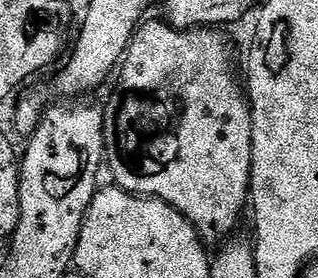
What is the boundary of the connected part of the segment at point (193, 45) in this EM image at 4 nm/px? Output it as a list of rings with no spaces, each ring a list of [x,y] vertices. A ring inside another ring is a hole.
[[[158,20],[158,21],[154,21],[154,22],[152,22],[152,23],[151,23],[151,25],[146,25],[146,24],[143,24],[143,25],[142,25],[142,26],[141,26],[141,28],[139,28],[139,29],[138,29],[138,30],[137,30],[137,32],[135,32],[135,34],[134,34],[134,40],[133,40],[133,41],[131,41],[131,42],[130,42],[130,48],[129,48],[129,49],[127,49],[127,51],[126,51],[126,55],[125,55],[125,58],[124,58],[124,64],[123,64],[123,65],[122,65],[122,66],[121,66],[121,69],[120,69],[120,74],[121,74],[121,73],[122,73],[122,85],[123,85],[123,87],[124,87],[124,88],[126,88],[126,89],[127,89],[127,91],[128,91],[128,92],[130,92],[130,93],[143,93],[143,97],[130,97],[130,98],[128,98],[128,99],[127,99],[127,101],[126,101],[126,102],[124,102],[124,103],[123,103],[123,105],[122,105],[122,110],[120,110],[120,111],[119,111],[119,113],[118,113],[118,161],[117,161],[117,160],[115,160],[115,161],[114,161],[114,162],[113,162],[113,167],[114,167],[114,169],[115,169],[115,179],[116,179],[116,181],[117,181],[117,188],[120,188],[120,189],[123,189],[123,190],[124,190],[124,191],[125,191],[125,193],[132,193],[132,194],[135,194],[135,195],[137,195],[137,196],[140,196],[140,197],[153,197],[153,198],[154,198],[154,200],[156,200],[156,201],[163,201],[163,202],[164,202],[164,203],[166,203],[166,204],[168,204],[168,205],[170,205],[170,206],[171,206],[171,207],[172,207],[172,208],[174,208],[174,209],[175,209],[175,210],[176,210],[176,211],[180,211],[180,212],[181,212],[181,213],[182,213],[182,214],[184,214],[184,215],[185,215],[185,216],[186,216],[186,217],[187,217],[187,218],[188,218],[188,219],[189,219],[189,220],[190,220],[190,221],[191,221],[191,222],[192,222],[192,224],[193,224],[193,225],[194,225],[194,229],[195,229],[195,231],[196,231],[196,232],[198,232],[198,235],[199,235],[199,237],[201,237],[201,238],[202,238],[202,240],[203,240],[203,242],[205,242],[205,244],[206,244],[206,245],[207,245],[207,246],[210,246],[210,247],[213,247],[213,245],[214,245],[214,244],[216,244],[216,243],[217,243],[217,241],[222,241],[222,240],[223,240],[223,241],[222,241],[222,242],[225,242],[225,241],[226,241],[226,240],[227,240],[227,238],[226,238],[226,239],[225,239],[225,237],[226,237],[226,236],[228,236],[228,235],[229,235],[229,233],[230,233],[230,232],[232,232],[232,231],[233,231],[233,229],[234,229],[234,228],[236,228],[236,227],[237,227],[237,225],[238,225],[238,220],[240,220],[240,219],[241,219],[241,217],[242,217],[242,212],[244,212],[244,211],[245,211],[245,209],[246,209],[246,212],[247,212],[247,209],[248,209],[248,202],[249,202],[249,201],[250,201],[250,172],[251,172],[251,171],[252,171],[252,119],[251,119],[251,118],[250,118],[250,102],[249,102],[249,100],[247,100],[247,98],[246,98],[246,97],[245,97],[245,96],[242,96],[242,97],[238,97],[238,89],[237,89],[237,87],[236,87],[236,86],[234,86],[234,77],[233,77],[233,75],[232,75],[232,74],[230,74],[230,73],[229,73],[229,71],[228,71],[228,70],[226,70],[226,69],[225,69],[225,67],[224,67],[224,66],[222,66],[222,65],[214,65],[214,66],[210,66],[210,64],[212,64],[212,63],[213,63],[213,61],[214,61],[214,57],[213,57],[213,55],[212,55],[212,54],[210,54],[210,45],[209,45],[209,41],[210,41],[210,37],[209,37],[209,35],[208,35],[208,34],[206,34],[206,33],[209,33],[209,32],[206,32],[206,31],[202,31],[202,32],[198,32],[198,31],[179,31],[179,30],[177,30],[177,29],[174,29],[174,28],[172,28],[172,27],[171,27],[171,25],[167,25],[167,24],[165,24],[165,23],[163,23],[163,22],[162,22],[162,21],[161,21],[161,20]],[[197,65],[206,65],[206,66],[204,66],[204,67],[203,67],[203,69],[202,69],[202,74],[200,74],[200,75],[199,75],[199,77],[198,77],[198,78],[196,78],[196,79],[195,79],[195,81],[182,81],[182,82],[180,82],[180,83],[179,83],[179,85],[178,85],[178,89],[179,89],[179,91],[180,91],[180,92],[182,92],[182,126],[180,126],[180,127],[179,127],[179,129],[178,129],[178,134],[176,134],[176,135],[175,135],[175,137],[174,137],[174,142],[172,142],[172,143],[171,143],[171,145],[170,145],[170,149],[166,149],[166,141],[165,141],[165,139],[164,139],[164,138],[162,138],[162,137],[158,137],[158,138],[156,138],[156,139],[155,139],[155,141],[154,141],[154,124],[156,124],[156,123],[157,123],[157,121],[158,121],[158,109],[157,109],[157,107],[156,107],[156,106],[154,106],[154,97],[153,97],[153,93],[162,93],[162,92],[164,92],[164,91],[165,91],[165,89],[166,89],[166,88],[168,88],[168,87],[169,87],[169,85],[170,85],[170,80],[172,80],[172,79],[173,79],[173,77],[186,77],[186,76],[188,76],[188,75],[189,75],[189,73],[190,73],[190,69],[194,69],[194,68],[196,68],[196,67],[197,67]],[[153,141],[154,141],[154,149],[155,149],[155,153],[154,153],[154,154],[152,154],[152,155],[151,155],[151,157],[150,157],[150,144],[152,144],[152,143],[153,143]]]

